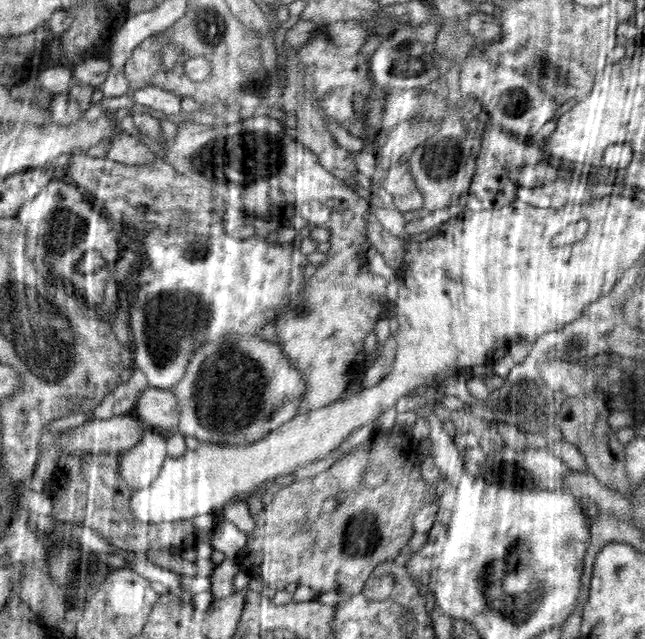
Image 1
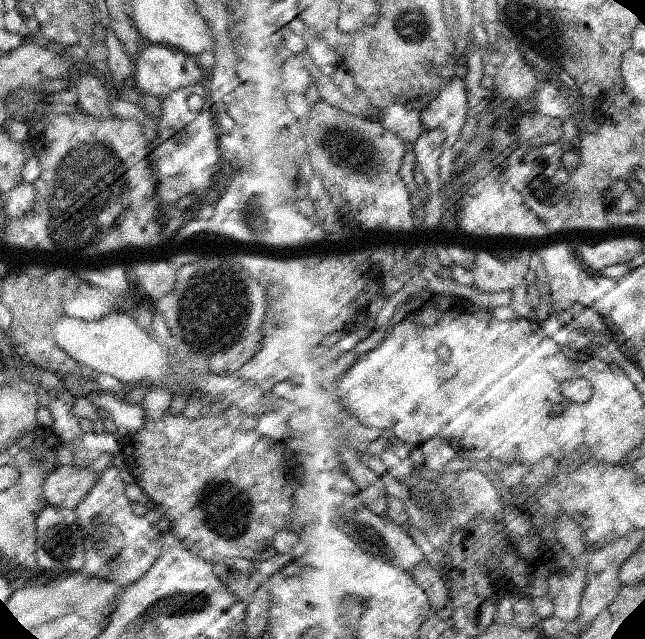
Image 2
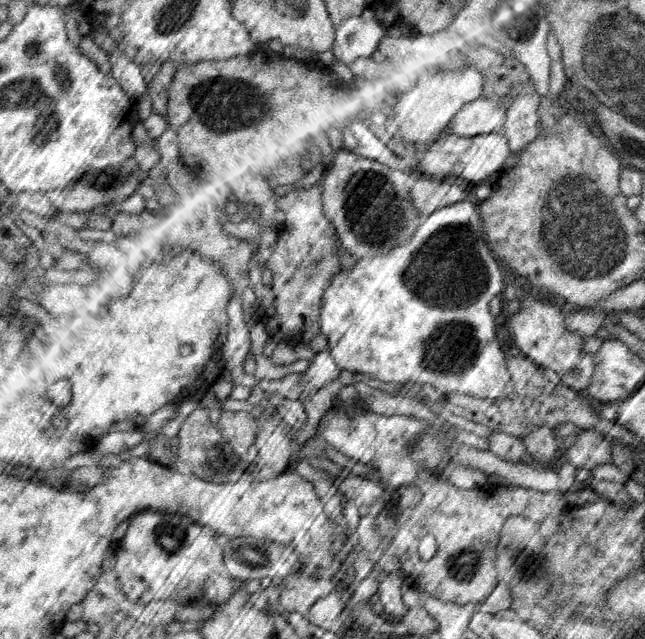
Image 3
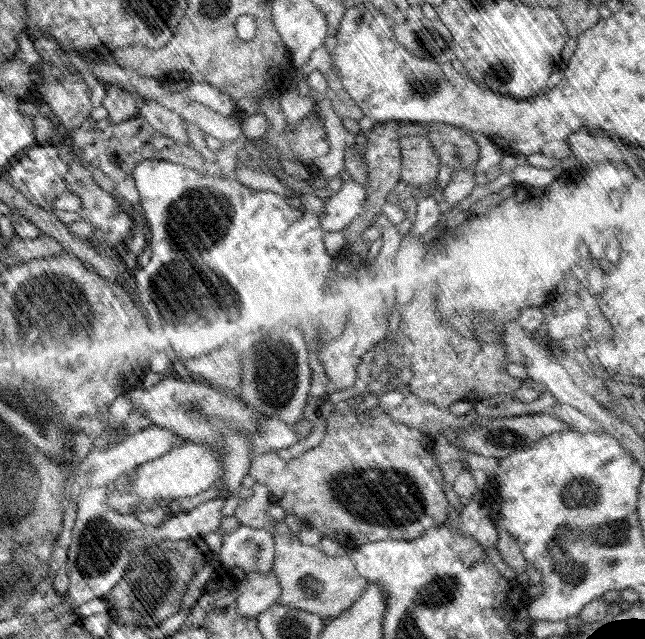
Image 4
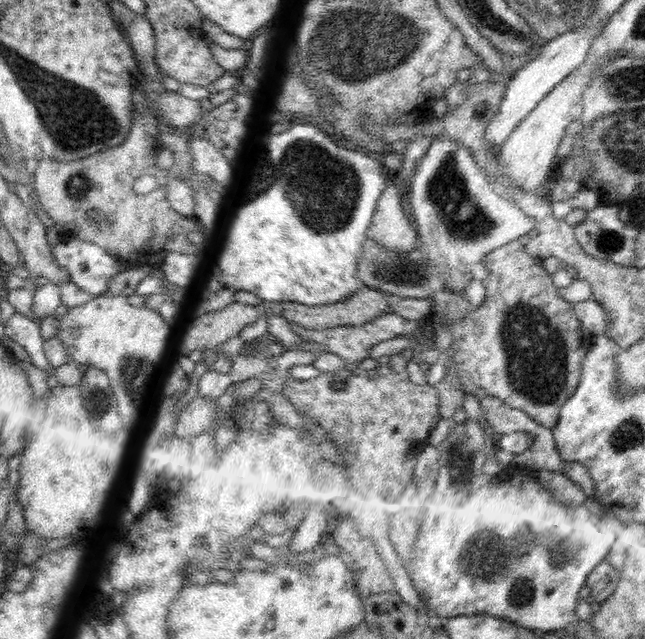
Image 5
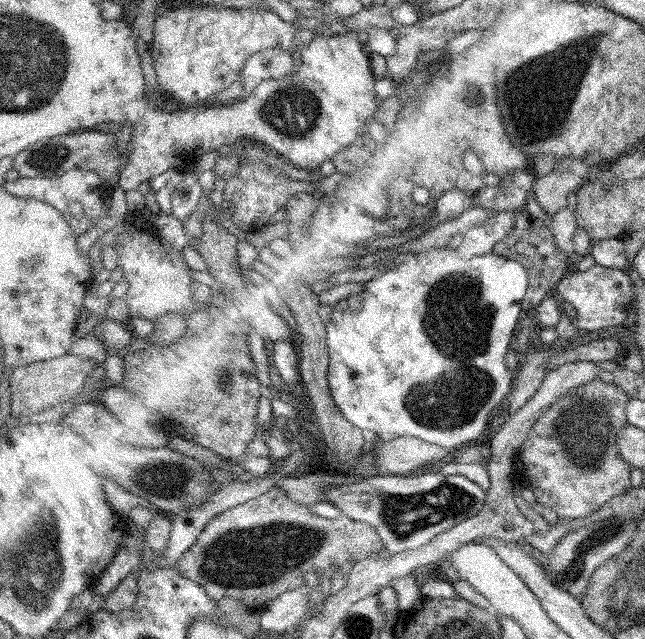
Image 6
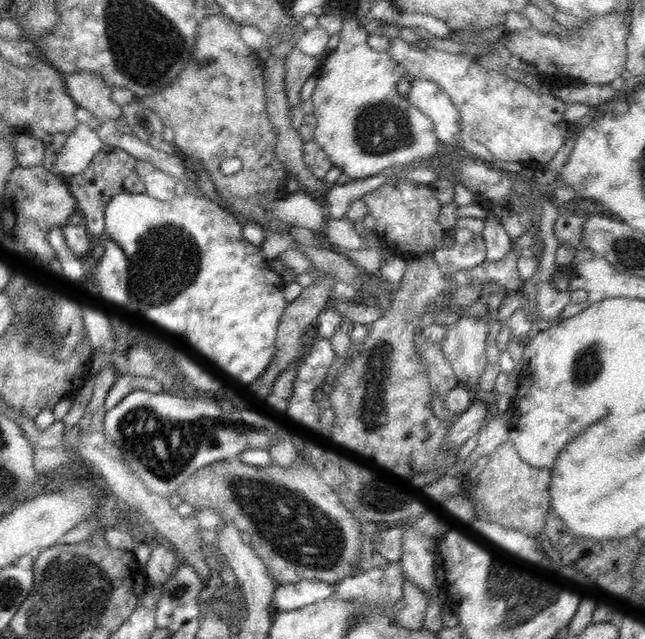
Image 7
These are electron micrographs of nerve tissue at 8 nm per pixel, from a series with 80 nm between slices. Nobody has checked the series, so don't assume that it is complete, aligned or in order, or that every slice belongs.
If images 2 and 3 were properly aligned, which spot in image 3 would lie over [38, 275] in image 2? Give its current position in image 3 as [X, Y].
[515, 102]

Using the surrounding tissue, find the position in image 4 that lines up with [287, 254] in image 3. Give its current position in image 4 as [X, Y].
[362, 332]

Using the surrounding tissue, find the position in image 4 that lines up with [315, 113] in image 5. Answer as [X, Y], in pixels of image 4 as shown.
[122, 289]

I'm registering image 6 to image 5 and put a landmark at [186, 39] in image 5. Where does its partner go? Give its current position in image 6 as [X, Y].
[623, 216]

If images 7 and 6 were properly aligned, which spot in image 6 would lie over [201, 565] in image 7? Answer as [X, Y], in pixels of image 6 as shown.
[343, 601]

